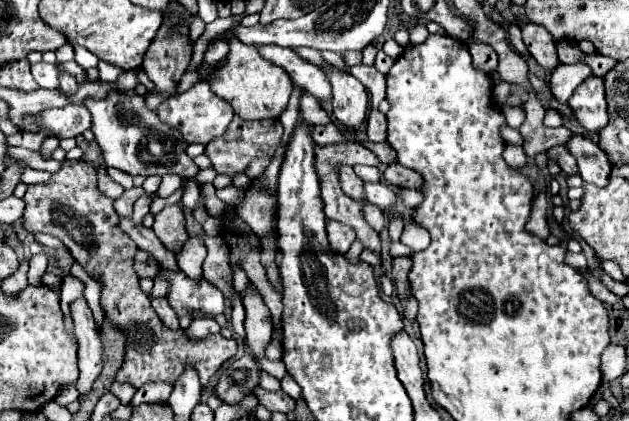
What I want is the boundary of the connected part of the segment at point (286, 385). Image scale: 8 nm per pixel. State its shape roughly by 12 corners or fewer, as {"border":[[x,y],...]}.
{"border":[[288,372],[281,380],[282,390],[293,399],[301,397],[298,386]]}

